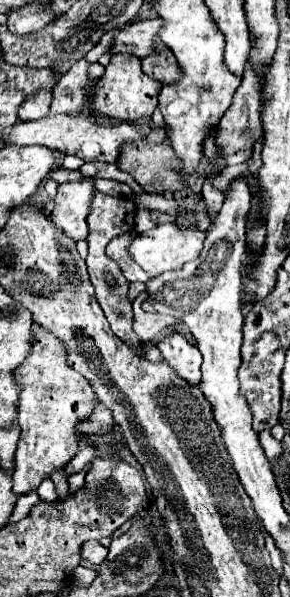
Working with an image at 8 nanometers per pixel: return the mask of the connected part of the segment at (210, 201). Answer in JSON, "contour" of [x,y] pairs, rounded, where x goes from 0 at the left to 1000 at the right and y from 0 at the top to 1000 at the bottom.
{"contour":[[[741,293],[714,296],[714,300],[707,300],[707,310],[700,310],[700,333],[707,333],[707,340],[714,340],[714,353],[721,353],[728,363],[755,353],[755,347],[762,347],[762,340],[769,340],[769,323],[728,313],[728,300],[734,300],[734,296],[741,296]]]}

